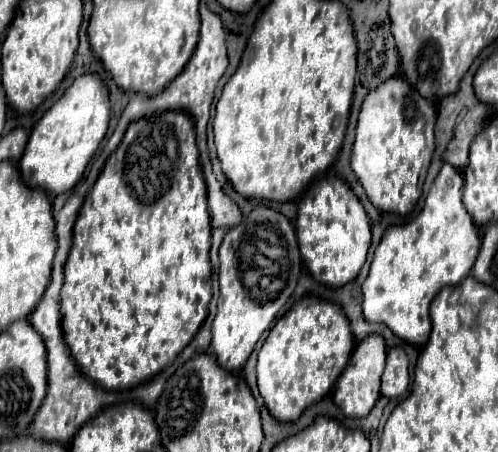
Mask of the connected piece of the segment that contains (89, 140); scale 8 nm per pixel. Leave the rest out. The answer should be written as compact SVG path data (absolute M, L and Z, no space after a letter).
M84 73L64 91L64 95L36 121L18 163L22 181L28 187L42 187L54 195L72 189L84 175L86 165L106 135L110 119L108 87L96 73Z

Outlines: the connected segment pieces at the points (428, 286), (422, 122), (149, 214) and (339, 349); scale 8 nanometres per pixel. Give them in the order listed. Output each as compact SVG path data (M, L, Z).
M444 163L438 177L434 179L428 199L424 201L424 209L420 211L420 215L406 223L406 225L390 225L384 235L380 245L374 251L374 261L370 265L370 273L362 285L362 293L364 293L364 301L362 301L362 313L368 321L380 321L386 323L394 335L398 335L400 339L412 343L412 345L424 345L428 335L430 335L430 303L434 299L434 295L446 287L446 285L454 285L458 281L462 281L476 257L478 251L482 247L480 241L480 231L476 229L472 217L466 213L464 205L462 205L462 193L464 193L464 177L458 169L454 169L452 165Z
M394 75L394 79L386 79L382 87L374 87L370 95L362 101L356 137L352 145L352 171L358 181L366 189L366 195L380 211L390 211L398 215L406 215L412 211L416 201L422 195L422 183L426 179L426 171L434 153L434 127L436 127L436 107L424 99L402 75Z
M164 111L154 113L150 117L142 117L128 125L118 149L108 157L102 173L96 183L88 191L84 205L78 213L72 237L72 249L64 269L64 285L60 291L60 311L62 311L62 327L64 339L76 359L80 371L90 377L102 389L128 389L140 383L146 383L156 373L160 373L166 365L170 365L176 355L194 339L200 325L208 315L208 303L212 299L212 267L210 267L210 217L208 217L208 201L206 201L206 183L200 167L198 147L196 147L196 131L194 121L184 111Z
M306 295L300 301L296 301L292 309L286 311L270 329L258 353L258 387L268 411L276 415L278 421L296 421L308 405L320 401L332 389L338 375L344 371L352 349L354 349L354 335L340 305L312 295Z

